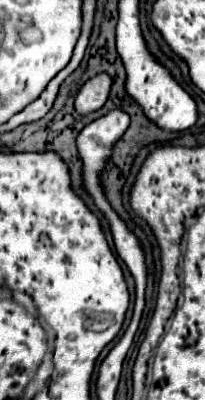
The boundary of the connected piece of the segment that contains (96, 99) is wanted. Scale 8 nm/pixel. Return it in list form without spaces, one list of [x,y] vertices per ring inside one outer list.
[[[98,73],[92,79],[88,79],[76,93],[76,111],[80,115],[86,115],[100,109],[108,99],[110,85],[112,77],[108,73]]]

